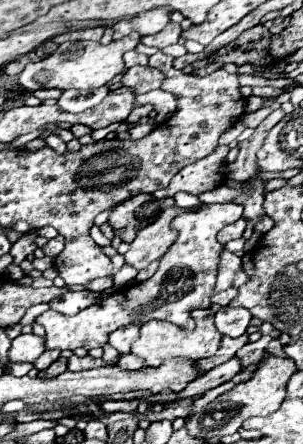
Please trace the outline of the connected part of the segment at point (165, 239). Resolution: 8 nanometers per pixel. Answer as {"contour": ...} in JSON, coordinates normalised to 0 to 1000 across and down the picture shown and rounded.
{"contour":[[[581,462],[554,466],[502,507],[462,516],[462,525],[429,547],[429,561],[409,574],[416,592],[442,606],[475,606],[502,588],[528,583],[548,570],[548,561],[568,552],[568,538],[581,538],[581,520],[561,516],[561,498],[574,484],[594,484],[601,475],[607,471]]]}

